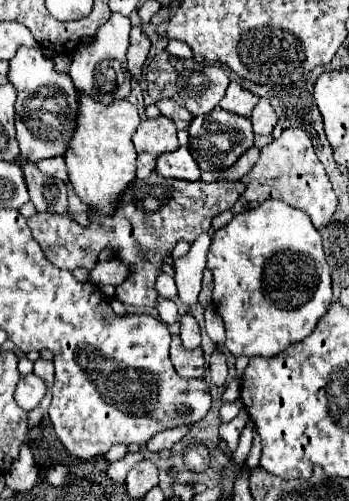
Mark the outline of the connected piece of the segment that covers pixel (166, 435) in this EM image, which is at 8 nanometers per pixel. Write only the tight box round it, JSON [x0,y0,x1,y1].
[147,427,187,453]

